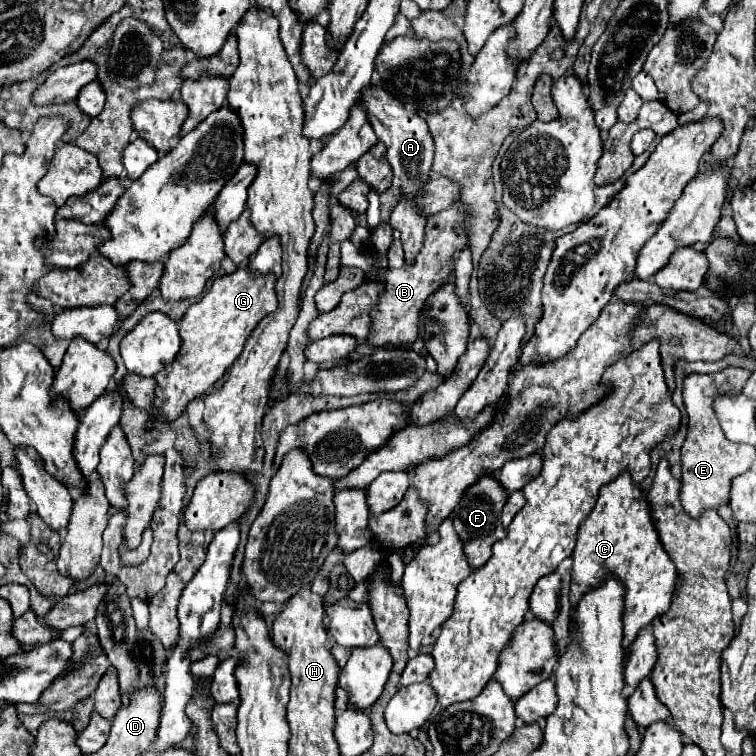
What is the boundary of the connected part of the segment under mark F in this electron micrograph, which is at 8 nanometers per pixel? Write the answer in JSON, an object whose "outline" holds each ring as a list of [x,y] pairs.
{"outline":[[[482,476],[476,484],[472,484],[472,488],[468,488],[464,492],[456,510],[450,514],[450,518],[454,522],[454,530],[464,544],[464,554],[472,568],[484,566],[492,556],[492,544],[506,536],[506,530],[500,522],[500,514],[506,504],[506,498],[508,498],[508,494],[504,494],[498,480],[494,480],[492,476]]]}

